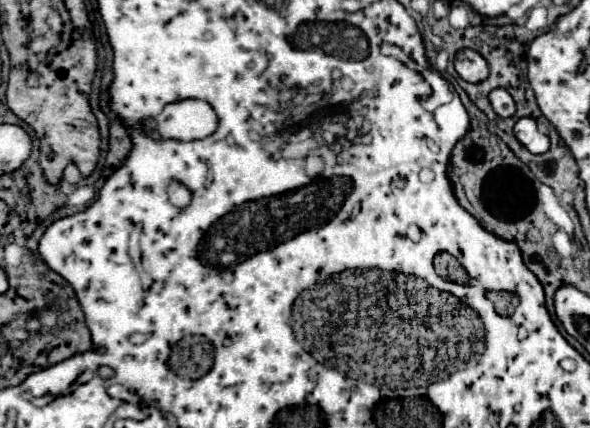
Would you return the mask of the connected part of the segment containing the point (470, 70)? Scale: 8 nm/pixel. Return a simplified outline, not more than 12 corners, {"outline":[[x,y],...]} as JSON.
{"outline":[[473,49],[455,55],[455,71],[467,83],[489,75],[487,61]]}

